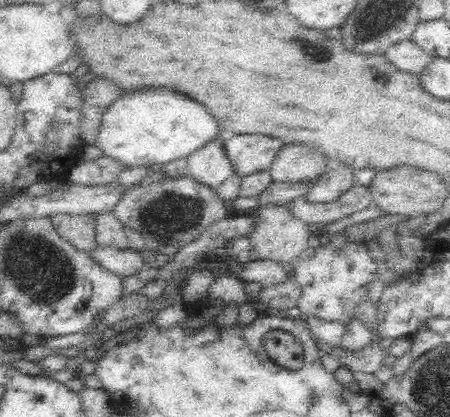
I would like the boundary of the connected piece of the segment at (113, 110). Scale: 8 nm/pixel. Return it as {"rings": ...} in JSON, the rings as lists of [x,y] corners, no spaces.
{"rings":[[[146,88],[120,94],[101,114],[91,144],[102,156],[115,158],[125,167],[117,183],[132,185],[150,178],[149,167],[187,157],[218,132],[210,115],[194,100],[166,88]]]}

